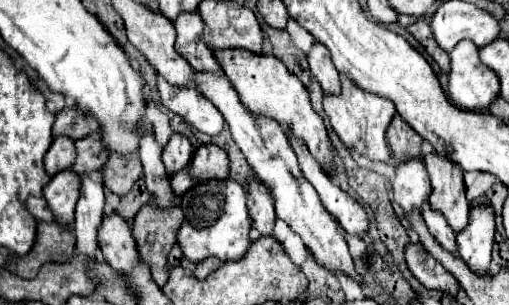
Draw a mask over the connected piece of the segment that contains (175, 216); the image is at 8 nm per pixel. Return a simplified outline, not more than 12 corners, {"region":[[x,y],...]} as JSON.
{"region":[[182,197],[170,209],[144,205],[134,217],[140,259],[162,287],[182,225]]}

